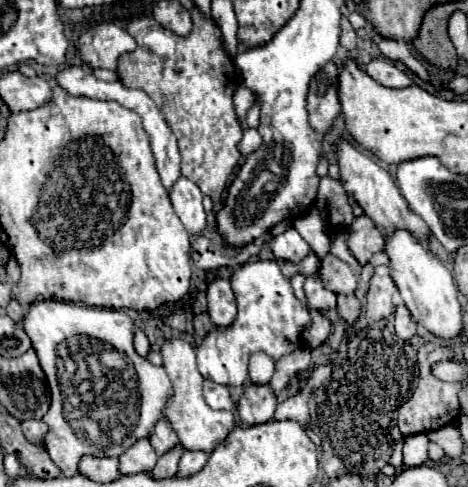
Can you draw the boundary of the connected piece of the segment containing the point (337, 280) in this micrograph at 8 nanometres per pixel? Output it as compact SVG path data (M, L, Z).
M328 254L320 262L320 278L328 286L328 290L336 294L352 294L358 284L358 276L354 274L354 270L332 254Z

